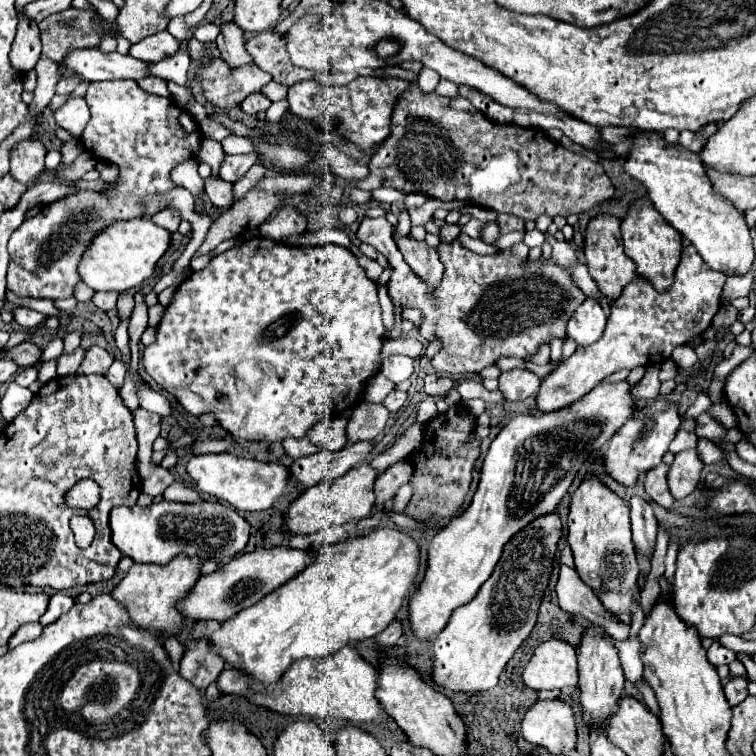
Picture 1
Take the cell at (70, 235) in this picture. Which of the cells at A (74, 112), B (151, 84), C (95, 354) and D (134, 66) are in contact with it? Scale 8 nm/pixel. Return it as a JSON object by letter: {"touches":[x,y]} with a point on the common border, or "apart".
{"A":{"touches":[89,118]},"B":{"touches":[150,93]},"C":"apart","D":{"touches":[113,80]}}

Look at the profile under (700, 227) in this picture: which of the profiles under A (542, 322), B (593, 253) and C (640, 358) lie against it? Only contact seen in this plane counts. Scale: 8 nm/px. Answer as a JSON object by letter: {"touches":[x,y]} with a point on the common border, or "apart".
{"A":"apart","B":"apart","C":{"touches":[707,263]}}

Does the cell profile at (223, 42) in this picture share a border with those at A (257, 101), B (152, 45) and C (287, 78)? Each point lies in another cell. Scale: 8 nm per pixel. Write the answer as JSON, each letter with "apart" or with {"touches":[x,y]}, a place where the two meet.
{"A":"apart","B":"apart","C":{"touches":[248,52]}}

